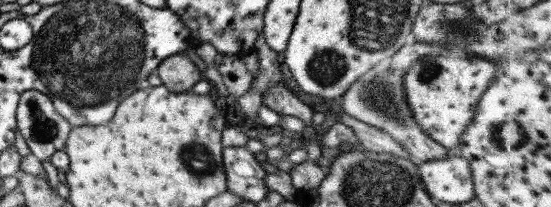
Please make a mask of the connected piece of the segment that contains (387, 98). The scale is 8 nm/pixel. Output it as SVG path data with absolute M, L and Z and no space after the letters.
M386 63L371 67L371 70L351 83L341 96L337 108L355 120L378 128L387 133L397 144L400 144L409 156L413 156L413 162L419 166L421 162L428 160L441 160L447 156L447 148L433 142L429 136L425 136L417 122L413 120L403 92L403 76L406 71L393 70Z

